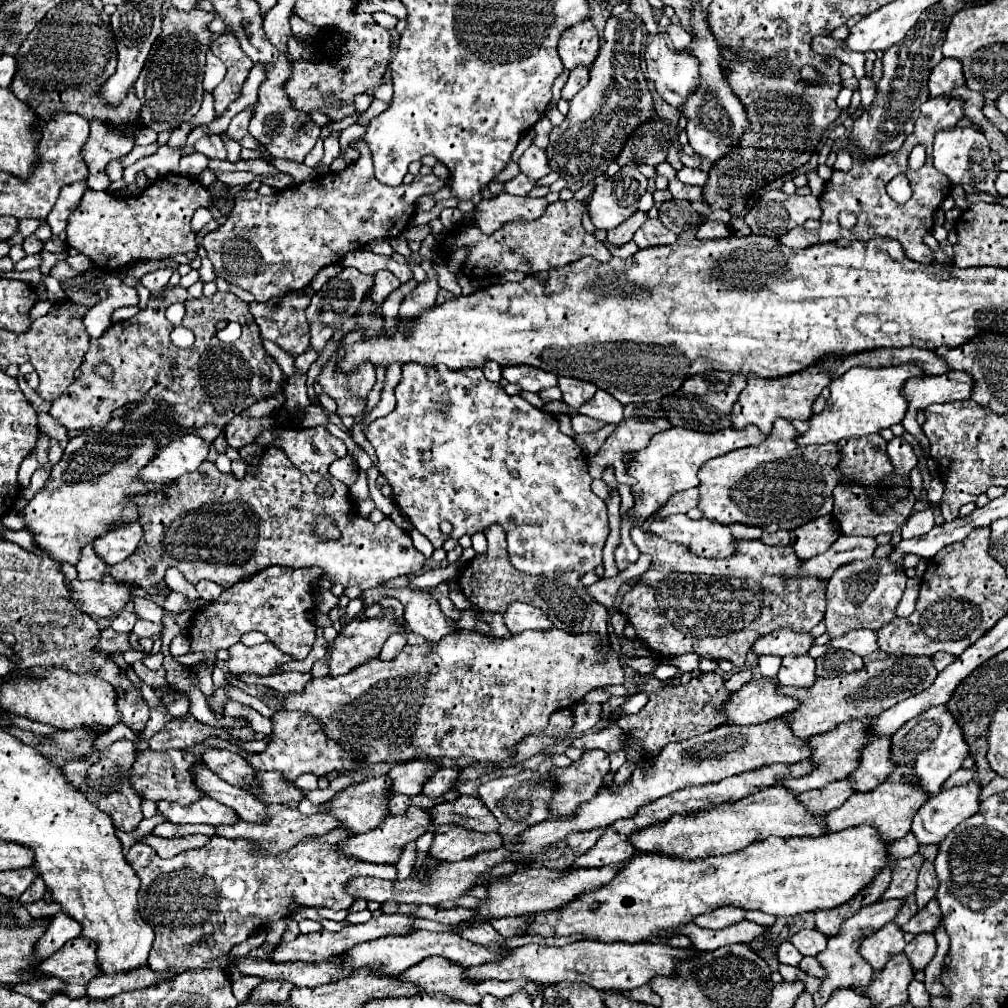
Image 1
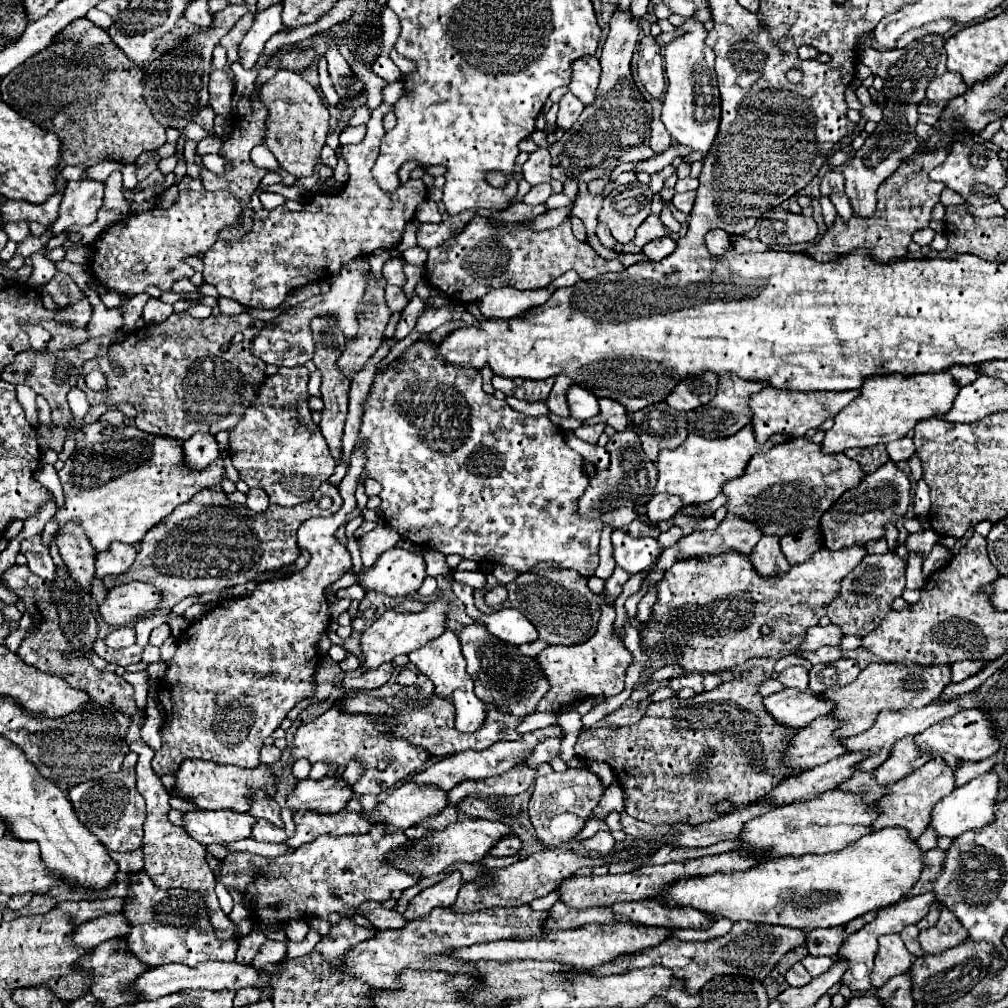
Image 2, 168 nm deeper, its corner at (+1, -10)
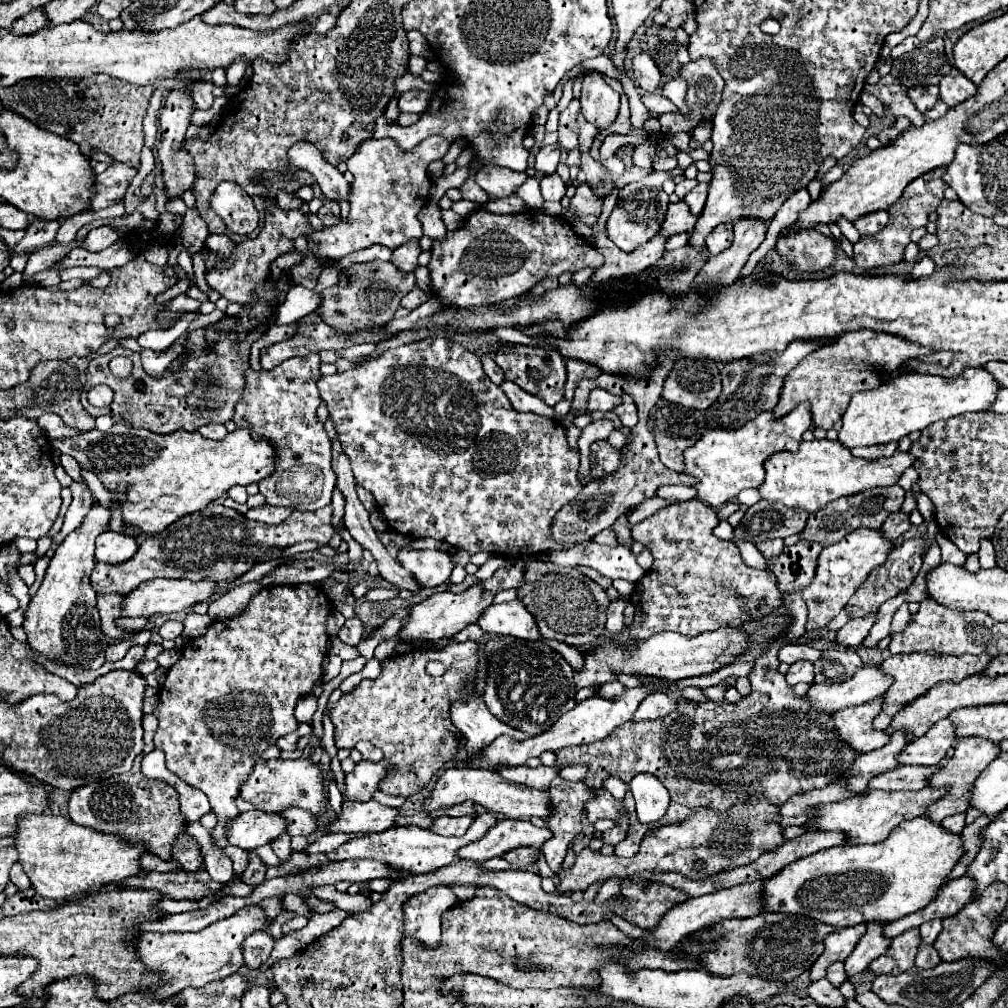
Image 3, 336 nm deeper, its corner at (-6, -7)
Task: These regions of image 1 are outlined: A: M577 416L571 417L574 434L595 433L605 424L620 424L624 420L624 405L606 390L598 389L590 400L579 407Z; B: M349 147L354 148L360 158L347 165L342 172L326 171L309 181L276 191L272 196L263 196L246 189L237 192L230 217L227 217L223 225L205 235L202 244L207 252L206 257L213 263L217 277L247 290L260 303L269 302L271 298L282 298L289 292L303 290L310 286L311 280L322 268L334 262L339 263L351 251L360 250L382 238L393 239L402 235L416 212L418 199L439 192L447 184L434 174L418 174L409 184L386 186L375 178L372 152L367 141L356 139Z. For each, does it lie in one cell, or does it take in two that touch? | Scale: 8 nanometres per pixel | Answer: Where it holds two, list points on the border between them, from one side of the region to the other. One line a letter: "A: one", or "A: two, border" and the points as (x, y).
A: two, border (578, 414), (581, 413), (600, 419), (606, 423)
B: one

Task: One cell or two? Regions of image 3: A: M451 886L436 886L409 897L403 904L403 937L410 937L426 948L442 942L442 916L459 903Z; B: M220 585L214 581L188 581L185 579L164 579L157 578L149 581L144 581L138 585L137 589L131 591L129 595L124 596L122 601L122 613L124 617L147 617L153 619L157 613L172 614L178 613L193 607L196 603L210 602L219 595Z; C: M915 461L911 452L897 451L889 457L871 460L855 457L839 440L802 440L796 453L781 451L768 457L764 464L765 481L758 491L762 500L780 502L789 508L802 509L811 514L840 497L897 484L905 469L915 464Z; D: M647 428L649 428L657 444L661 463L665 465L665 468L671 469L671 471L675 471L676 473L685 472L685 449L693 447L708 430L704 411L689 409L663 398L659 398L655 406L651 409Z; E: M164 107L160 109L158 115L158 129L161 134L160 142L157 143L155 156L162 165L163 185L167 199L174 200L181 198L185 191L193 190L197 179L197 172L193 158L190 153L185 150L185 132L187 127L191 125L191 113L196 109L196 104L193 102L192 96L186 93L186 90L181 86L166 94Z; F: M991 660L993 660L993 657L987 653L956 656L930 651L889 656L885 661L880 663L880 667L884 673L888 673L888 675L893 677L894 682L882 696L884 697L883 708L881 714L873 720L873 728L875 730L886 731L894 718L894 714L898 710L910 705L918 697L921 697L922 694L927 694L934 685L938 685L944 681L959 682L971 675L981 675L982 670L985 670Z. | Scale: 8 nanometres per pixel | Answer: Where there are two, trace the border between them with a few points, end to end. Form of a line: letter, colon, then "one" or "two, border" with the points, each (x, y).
A: one
B: one
C: one
D: one
E: one
F: one

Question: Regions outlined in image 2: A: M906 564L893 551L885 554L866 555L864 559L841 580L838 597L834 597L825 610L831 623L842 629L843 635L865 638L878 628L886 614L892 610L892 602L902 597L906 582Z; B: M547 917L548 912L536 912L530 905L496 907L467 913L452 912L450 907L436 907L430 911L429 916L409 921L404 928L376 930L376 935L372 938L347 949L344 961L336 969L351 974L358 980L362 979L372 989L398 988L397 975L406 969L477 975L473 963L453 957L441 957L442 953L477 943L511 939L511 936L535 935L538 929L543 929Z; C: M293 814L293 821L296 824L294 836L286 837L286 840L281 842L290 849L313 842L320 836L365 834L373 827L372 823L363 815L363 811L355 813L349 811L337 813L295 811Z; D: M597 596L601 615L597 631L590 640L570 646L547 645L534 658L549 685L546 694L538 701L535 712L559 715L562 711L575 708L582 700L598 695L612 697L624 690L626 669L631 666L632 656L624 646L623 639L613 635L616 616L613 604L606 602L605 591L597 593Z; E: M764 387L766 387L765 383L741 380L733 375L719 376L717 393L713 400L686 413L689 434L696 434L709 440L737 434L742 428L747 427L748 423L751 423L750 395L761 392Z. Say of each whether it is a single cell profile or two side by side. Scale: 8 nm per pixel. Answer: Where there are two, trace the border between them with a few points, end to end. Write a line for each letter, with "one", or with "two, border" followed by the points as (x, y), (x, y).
A: one
B: one
C: one
D: one
E: one

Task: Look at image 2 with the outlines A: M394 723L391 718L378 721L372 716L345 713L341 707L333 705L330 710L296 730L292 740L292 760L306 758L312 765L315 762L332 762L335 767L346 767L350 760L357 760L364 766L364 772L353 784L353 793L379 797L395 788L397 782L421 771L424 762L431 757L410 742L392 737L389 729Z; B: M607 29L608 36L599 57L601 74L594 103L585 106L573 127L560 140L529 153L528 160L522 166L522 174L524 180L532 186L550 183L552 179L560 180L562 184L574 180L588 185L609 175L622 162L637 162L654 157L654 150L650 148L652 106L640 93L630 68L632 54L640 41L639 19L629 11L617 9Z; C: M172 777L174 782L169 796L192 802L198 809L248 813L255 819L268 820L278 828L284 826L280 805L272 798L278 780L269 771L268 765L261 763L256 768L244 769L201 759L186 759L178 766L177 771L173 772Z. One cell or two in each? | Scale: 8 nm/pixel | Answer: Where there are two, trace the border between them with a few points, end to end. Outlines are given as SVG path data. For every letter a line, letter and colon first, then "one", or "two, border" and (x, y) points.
A: one
B: two, border (547, 147), (546, 149), (550, 156), (550, 176), (552, 178)
C: two, border (272, 796), (267, 795), (260, 789), (256, 790), (248, 798), (249, 807), (247, 812)

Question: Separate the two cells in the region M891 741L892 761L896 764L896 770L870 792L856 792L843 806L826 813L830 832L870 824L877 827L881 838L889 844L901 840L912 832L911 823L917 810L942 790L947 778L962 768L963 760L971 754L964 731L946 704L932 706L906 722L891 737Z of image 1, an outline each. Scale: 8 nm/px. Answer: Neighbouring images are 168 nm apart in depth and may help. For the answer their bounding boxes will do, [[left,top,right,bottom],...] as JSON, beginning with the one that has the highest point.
[[891,704,971,797],[826,766,930,843]]

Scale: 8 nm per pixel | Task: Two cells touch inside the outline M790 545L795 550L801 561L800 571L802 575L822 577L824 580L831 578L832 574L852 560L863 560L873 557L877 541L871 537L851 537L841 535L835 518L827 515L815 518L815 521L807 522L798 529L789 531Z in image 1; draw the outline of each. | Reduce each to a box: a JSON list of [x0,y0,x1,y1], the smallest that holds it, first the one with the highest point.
[[789,515,841,559],[800,535,877,578]]

